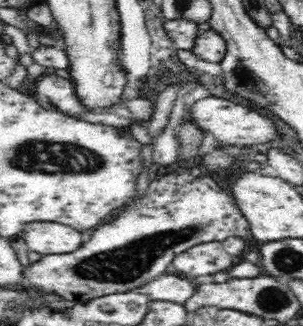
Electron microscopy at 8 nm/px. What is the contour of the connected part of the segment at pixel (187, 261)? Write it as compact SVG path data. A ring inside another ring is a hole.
M222 241L206 242L181 252L173 259L175 272L194 281L208 280L217 272L226 271L236 263Z

